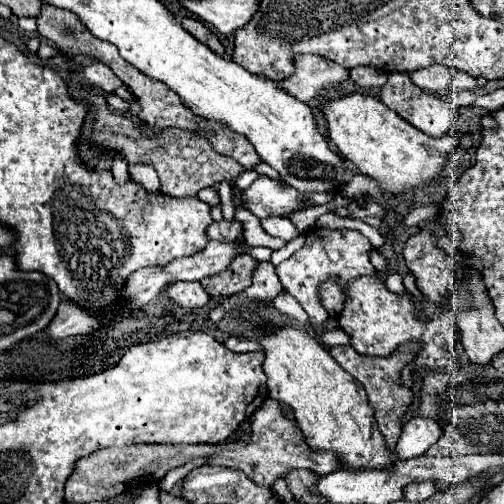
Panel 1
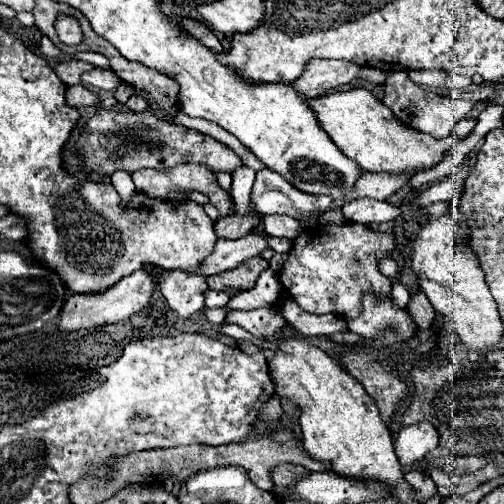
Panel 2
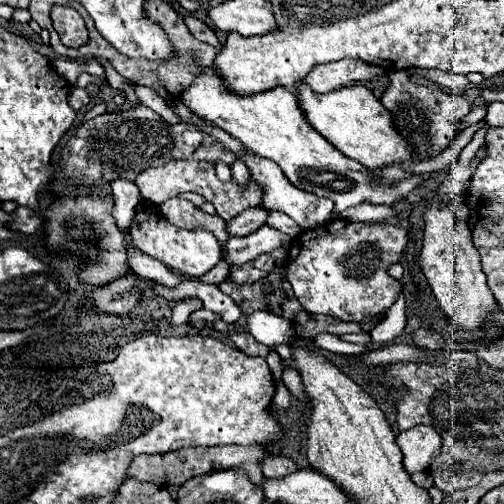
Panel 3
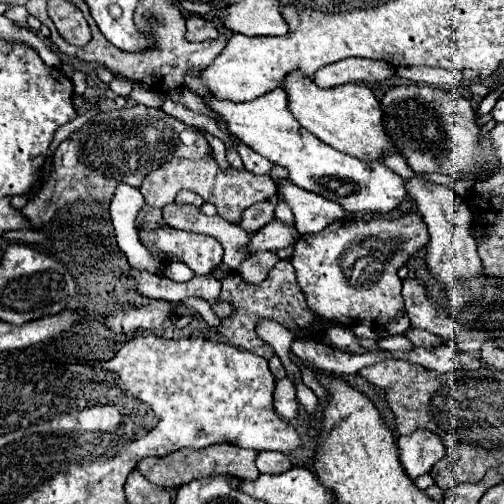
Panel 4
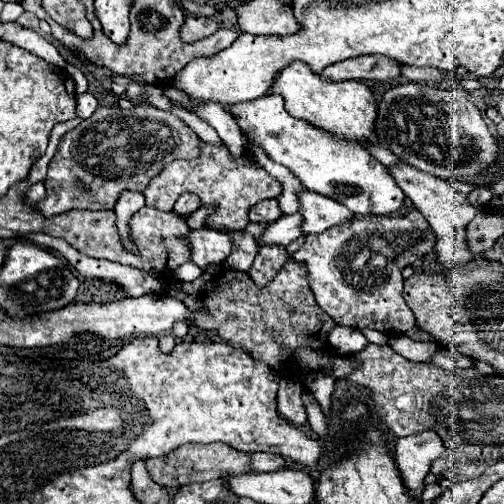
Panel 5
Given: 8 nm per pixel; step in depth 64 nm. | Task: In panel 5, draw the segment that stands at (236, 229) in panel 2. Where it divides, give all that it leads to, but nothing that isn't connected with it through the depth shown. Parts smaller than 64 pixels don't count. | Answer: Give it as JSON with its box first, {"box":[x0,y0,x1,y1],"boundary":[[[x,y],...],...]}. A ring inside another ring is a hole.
{"box":[248,200,280,224],"boundary":[[[262,200],[256,206],[250,208],[248,212],[250,222],[260,222],[260,224],[270,224],[280,218],[280,208],[276,200]]]}

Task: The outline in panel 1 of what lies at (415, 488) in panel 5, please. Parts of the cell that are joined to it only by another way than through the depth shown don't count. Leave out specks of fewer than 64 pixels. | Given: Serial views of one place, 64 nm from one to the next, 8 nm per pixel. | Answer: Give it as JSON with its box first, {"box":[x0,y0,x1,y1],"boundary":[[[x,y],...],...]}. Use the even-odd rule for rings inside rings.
{"box":[396,416,440,460],"boundary":[[[414,416],[404,424],[402,436],[396,444],[396,454],[402,460],[422,456],[438,438],[440,438],[440,426],[432,418]]]}

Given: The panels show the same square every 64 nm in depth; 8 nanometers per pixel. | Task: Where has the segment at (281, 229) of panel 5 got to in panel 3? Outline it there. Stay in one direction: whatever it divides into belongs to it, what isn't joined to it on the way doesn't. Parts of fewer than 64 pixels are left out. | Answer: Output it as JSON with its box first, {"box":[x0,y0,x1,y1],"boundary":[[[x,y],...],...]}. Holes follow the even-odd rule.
{"box":[222,226,290,266],"boundary":[[[262,226],[260,230],[248,234],[244,238],[230,238],[222,246],[222,260],[228,266],[240,266],[282,244],[290,244],[290,236],[278,232],[270,226]]]}

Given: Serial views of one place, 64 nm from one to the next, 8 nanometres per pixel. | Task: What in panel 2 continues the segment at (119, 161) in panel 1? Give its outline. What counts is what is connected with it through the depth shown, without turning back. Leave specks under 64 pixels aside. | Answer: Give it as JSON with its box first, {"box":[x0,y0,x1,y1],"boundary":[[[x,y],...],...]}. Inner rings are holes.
{"box":[110,170,136,202],"boundary":[[[116,170],[116,172],[110,176],[110,180],[112,180],[114,188],[118,190],[118,194],[120,194],[126,202],[128,202],[128,200],[130,200],[130,196],[136,192],[136,186],[132,184],[130,174],[128,174],[128,172],[124,172],[124,170]]]}

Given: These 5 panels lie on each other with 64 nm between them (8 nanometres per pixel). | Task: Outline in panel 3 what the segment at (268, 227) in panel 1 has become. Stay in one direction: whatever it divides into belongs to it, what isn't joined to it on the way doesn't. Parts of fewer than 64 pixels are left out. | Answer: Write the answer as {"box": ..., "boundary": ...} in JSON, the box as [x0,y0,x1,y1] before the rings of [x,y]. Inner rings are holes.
{"box":[266,212,300,238],"boundary":[[[270,212],[266,224],[282,234],[288,234],[290,238],[296,238],[300,234],[300,228],[296,226],[296,222],[290,216],[284,216],[284,212]]]}

